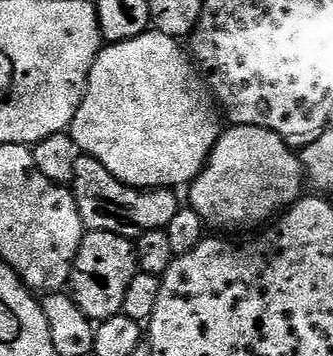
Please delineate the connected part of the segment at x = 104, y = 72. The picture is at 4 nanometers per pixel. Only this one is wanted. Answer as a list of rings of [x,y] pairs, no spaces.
[[[150,29],[98,52],[71,133],[82,155],[97,158],[128,186],[185,188],[205,167],[222,129],[215,99],[186,47]]]

